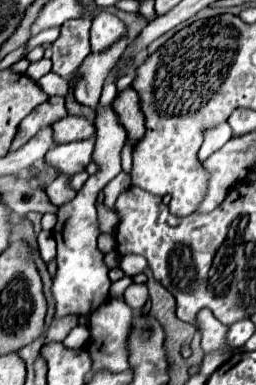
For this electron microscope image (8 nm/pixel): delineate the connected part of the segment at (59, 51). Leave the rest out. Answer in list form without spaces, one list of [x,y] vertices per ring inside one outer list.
[[[69,20],[61,26],[61,36],[53,42],[53,72],[71,78],[89,54],[91,20]]]

